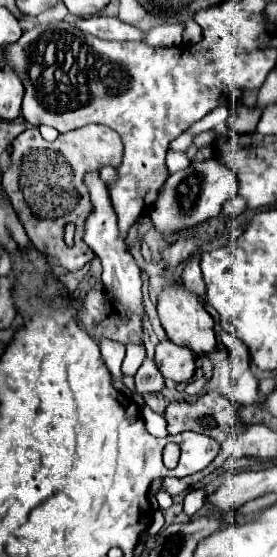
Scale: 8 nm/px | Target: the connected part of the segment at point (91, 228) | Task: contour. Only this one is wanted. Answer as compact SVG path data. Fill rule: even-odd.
M90 172L86 176L86 184L90 190L90 198L92 198L92 214L86 220L86 236L84 242L94 250L94 254L102 260L102 282L106 286L106 290L124 306L128 308L132 314L140 316L140 320L148 318L148 312L144 310L142 304L142 278L140 278L140 268L136 266L136 260L132 258L130 252L126 252L126 244L124 240L120 240L118 236L118 226L116 226L116 212L112 208L108 190L104 186L104 182L100 180L98 172Z

